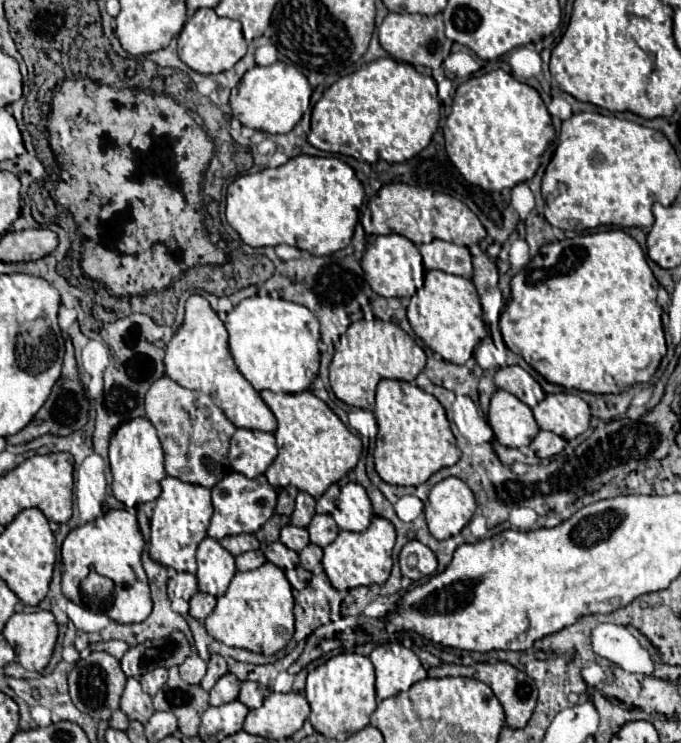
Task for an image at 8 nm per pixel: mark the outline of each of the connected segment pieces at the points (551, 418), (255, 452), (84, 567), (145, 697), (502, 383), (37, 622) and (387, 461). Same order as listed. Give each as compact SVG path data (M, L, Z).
M572 393L546 395L546 399L532 411L540 429L552 431L566 441L582 435L590 425L588 403Z
M236 429L230 439L230 465L248 479L262 475L276 455L278 447L272 433Z
M126 509L108 511L102 517L72 529L62 543L62 564L66 569L62 575L62 593L80 605L80 581L90 573L90 569L94 569L114 581L114 603L108 609L108 617L116 623L142 623L152 611L150 587L140 561L142 549L144 539L138 529L136 515Z
M128 679L126 689L124 689L124 693L122 693L120 709L122 709L130 719L140 721L142 725L148 723L150 715L154 713L152 697L142 691L142 687L140 687L140 683L138 683L136 679Z
M519 365L498 369L494 375L494 383L498 389L504 389L516 395L528 407L534 407L538 401L544 399L542 387L536 383L536 379L528 371L524 371Z
M50 611L14 613L4 631L4 639L16 651L18 663L28 671L44 671L58 639L58 625Z
M382 379L376 389L374 417L378 425L374 449L376 472L390 485L422 485L432 473L460 459L444 407L414 383Z

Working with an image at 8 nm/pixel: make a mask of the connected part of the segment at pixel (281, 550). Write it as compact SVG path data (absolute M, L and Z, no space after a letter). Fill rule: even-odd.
M280 541L266 545L266 547L264 547L264 555L266 555L266 559L268 559L270 563L274 563L276 567L280 567L280 569L284 569L284 571L286 571L286 569L294 569L294 567L298 565L298 553L292 551L292 549L288 549L288 547L282 545Z

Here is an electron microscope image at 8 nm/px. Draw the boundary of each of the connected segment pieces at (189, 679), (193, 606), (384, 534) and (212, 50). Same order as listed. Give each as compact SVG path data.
M192 653L192 655L180 665L180 677L182 677L186 683L200 683L204 675L206 675L206 663L204 663L196 653Z
M196 593L190 599L190 615L196 617L198 621L204 621L216 607L216 597L208 595L208 593Z
M374 517L370 527L362 533L352 531L340 531L338 537L324 547L322 565L330 579L330 583L338 589L352 589L360 585L384 585L384 581L390 577L392 569L392 547L396 541L396 529L388 519Z
M198 9L178 35L178 55L190 69L206 75L216 75L232 69L246 55L246 39L238 21L218 17L214 9Z

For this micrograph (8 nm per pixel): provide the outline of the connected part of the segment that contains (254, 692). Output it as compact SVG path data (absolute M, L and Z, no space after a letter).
M244 681L244 683L242 683L242 689L240 689L238 701L244 703L246 707L250 707L250 709L258 709L258 707L262 707L264 693L260 690L258 683L254 683L254 681Z

